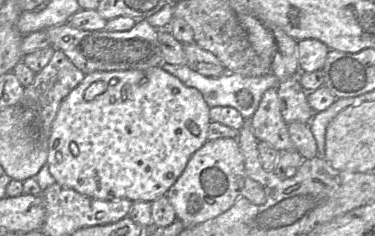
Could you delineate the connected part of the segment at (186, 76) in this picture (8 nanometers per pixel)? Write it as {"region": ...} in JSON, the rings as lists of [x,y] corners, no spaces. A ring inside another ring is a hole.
{"region":[[[164,64],[162,68],[177,77],[187,87],[197,89],[209,108],[233,107],[241,116],[250,121],[257,110],[261,98],[266,90],[277,87],[277,77],[269,72],[259,77],[245,77],[234,73],[225,73],[218,78],[205,77],[192,70],[188,65]],[[246,90],[252,95],[252,104],[243,108],[237,101],[239,92]]]}

